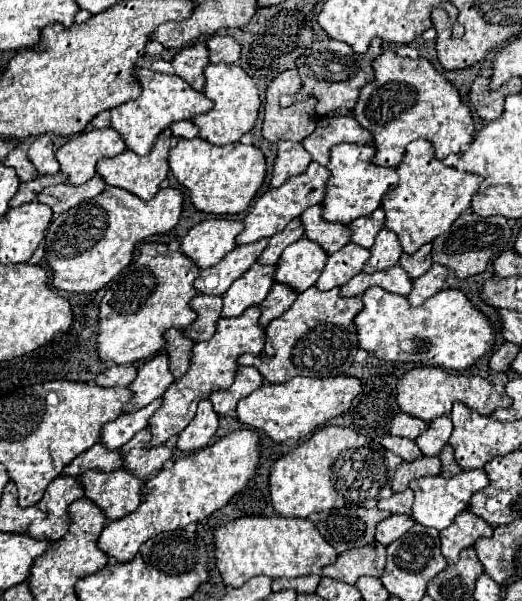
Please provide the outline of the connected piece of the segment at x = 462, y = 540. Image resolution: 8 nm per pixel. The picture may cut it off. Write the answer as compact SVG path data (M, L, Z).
M464 510L462 514L458 514L458 520L454 520L454 526L440 532L440 540L442 540L440 548L448 564L454 564L458 562L460 552L464 548L470 548L478 538L492 536L492 534L494 528L486 520L478 518L470 510Z

